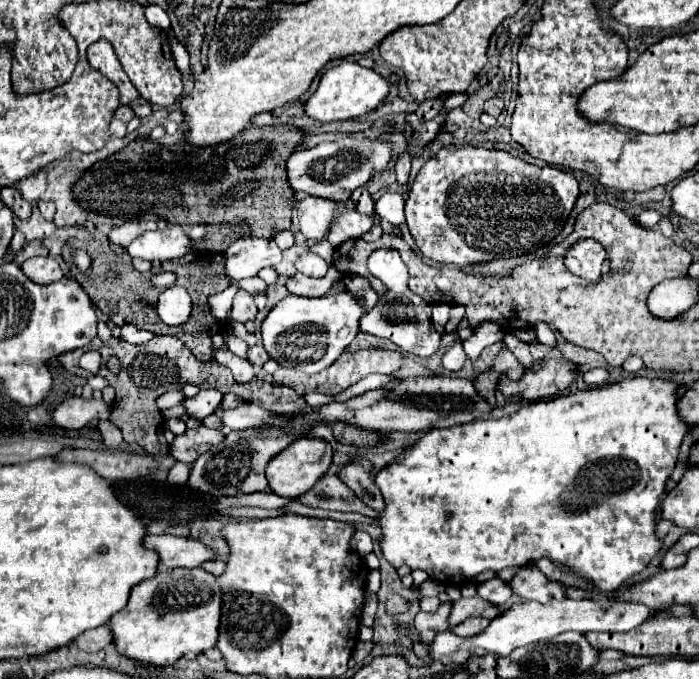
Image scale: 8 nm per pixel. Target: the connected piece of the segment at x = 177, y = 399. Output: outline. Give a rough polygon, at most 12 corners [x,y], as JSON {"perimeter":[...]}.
{"perimeter":[[166,392],[158,396],[160,410],[182,404],[184,392]]}

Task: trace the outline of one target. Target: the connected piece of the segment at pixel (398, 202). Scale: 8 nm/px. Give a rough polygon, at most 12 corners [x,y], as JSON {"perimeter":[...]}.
{"perimeter":[[386,192],[376,212],[390,224],[404,224],[404,196]]}

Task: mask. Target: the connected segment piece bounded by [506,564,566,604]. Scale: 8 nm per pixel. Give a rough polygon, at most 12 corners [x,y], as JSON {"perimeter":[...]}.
{"perimeter":[[536,566],[520,568],[510,590],[524,600],[566,600],[564,584]]}

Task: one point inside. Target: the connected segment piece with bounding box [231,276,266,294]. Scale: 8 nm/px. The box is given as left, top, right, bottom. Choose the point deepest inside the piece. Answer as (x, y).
(255, 284)

